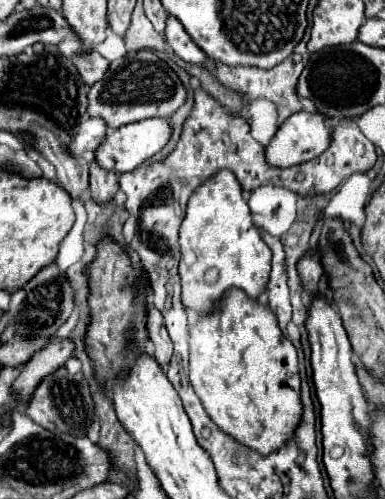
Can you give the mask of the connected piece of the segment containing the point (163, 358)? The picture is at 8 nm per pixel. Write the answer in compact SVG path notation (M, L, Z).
M148 306L148 334L150 334L152 346L154 346L154 350L152 350L154 360L162 368L166 368L172 358L172 342L168 338L166 328L164 328L164 318L154 306Z

